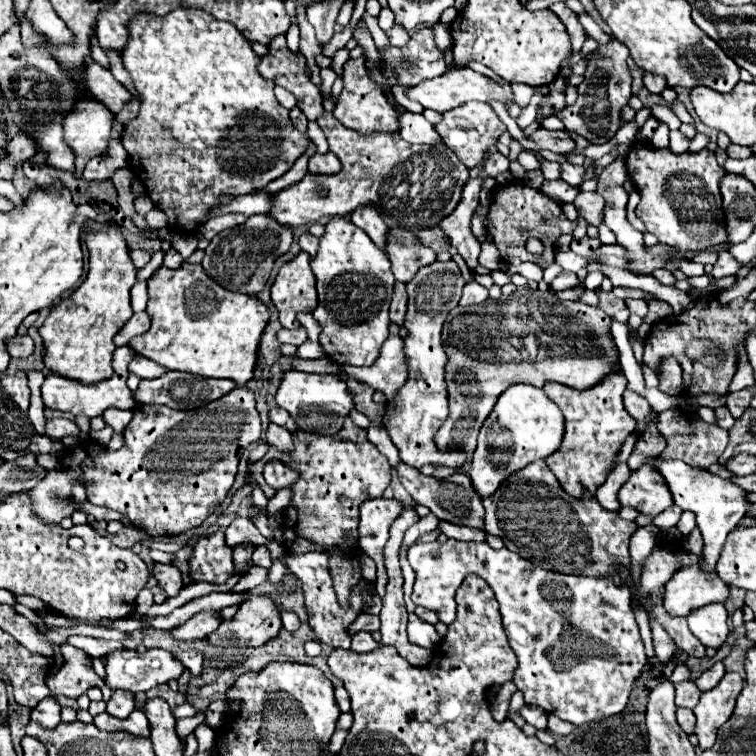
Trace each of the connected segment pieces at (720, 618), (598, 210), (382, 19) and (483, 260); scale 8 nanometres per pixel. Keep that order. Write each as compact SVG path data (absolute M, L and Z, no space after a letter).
M709 604L693 610L689 614L689 630L701 640L703 646L711 646L719 650L727 636L729 636L729 626L727 626L727 610L723 604Z
M579 192L575 198L575 208L579 216L587 220L587 224L599 226L603 222L603 210L605 210L605 200L597 192Z
M389 7L381 10L378 16L378 24L384 32L387 32L387 30L391 29L395 25L394 14Z
M489 238L483 242L483 250L479 254L479 264L485 266L485 268L491 268L491 270L497 270L501 266L499 250L495 248L495 244Z

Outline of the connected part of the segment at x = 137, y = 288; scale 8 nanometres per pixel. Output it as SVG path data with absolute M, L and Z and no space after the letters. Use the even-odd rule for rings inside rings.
M137 282L133 286L133 290L131 290L131 306L133 306L133 310L135 312L145 310L147 300L149 300L149 296L147 296L147 282Z

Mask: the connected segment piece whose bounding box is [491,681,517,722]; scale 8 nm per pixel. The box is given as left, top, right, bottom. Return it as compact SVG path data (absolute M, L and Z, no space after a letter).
M513 681L501 685L499 693L491 703L491 713L495 721L502 722L507 718L509 702L516 691L517 687Z

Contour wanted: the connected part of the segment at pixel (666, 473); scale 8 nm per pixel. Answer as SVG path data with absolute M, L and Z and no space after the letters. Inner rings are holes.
M653 458L649 462L655 464L655 468L663 474L665 482L669 484L669 490L673 494L675 504L681 506L683 510L691 510L695 514L697 528L701 530L701 536L705 540L701 566L705 570L713 572L715 564L717 564L717 548L721 548L725 544L727 534L731 530L735 530L739 520L749 514L747 490L743 490L741 486L737 486L731 480L725 480L725 478L721 478L717 474L707 472L705 468L693 468L693 466L689 466L689 464L681 462L681 460L659 460L659 458Z

